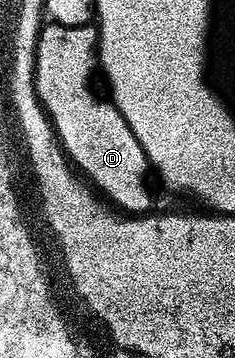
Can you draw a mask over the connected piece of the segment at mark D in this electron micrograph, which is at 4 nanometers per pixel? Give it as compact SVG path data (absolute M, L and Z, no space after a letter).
M66 72L66 82L37 81L36 92L48 119L56 129L56 137L68 161L73 164L88 161L87 181L101 199L128 214L144 214L153 209L148 191L150 167L134 132L126 124L115 105L99 102L88 87L89 74Z

